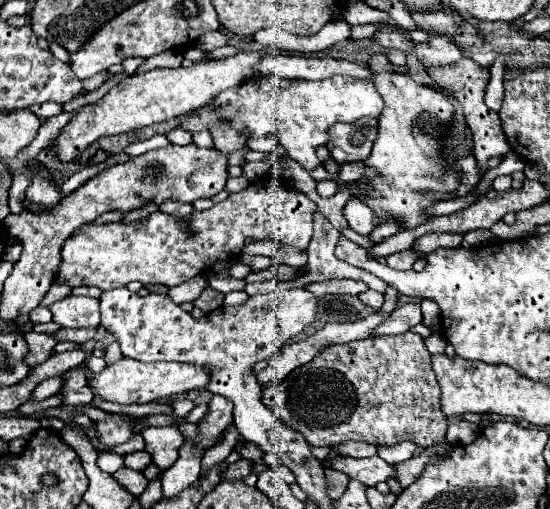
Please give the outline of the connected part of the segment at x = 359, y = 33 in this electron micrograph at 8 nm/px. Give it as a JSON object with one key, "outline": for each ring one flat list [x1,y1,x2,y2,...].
{"outline":[[374,24,352,26,351,27,351,38,354,40,371,38,376,32,376,30,377,28]]}

